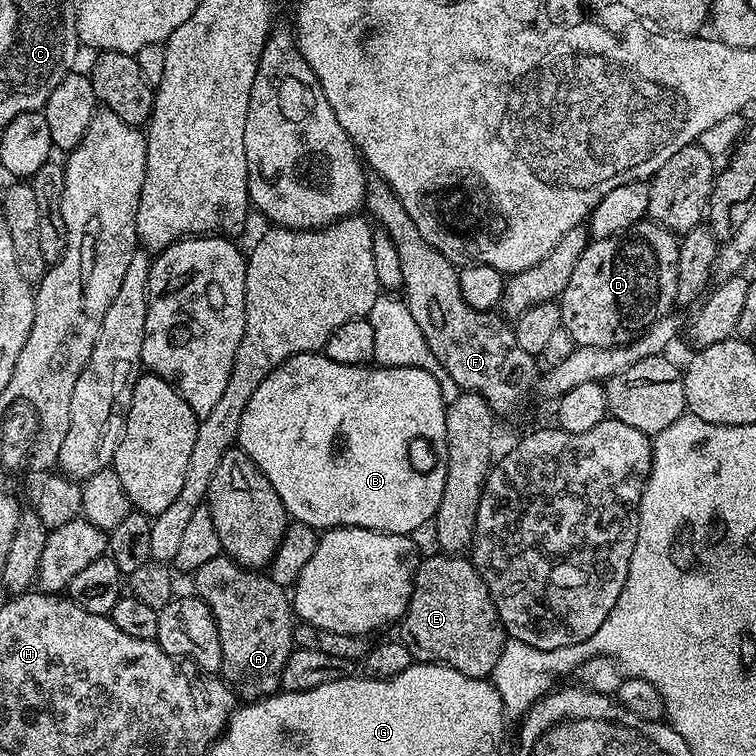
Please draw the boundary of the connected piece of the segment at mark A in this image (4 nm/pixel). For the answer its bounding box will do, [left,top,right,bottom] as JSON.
[194,554,294,702]

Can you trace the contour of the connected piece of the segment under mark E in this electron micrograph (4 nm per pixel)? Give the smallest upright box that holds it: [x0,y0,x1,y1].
[398,554,506,680]

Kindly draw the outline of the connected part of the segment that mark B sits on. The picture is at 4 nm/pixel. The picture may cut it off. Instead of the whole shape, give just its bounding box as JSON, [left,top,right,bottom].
[238,352,448,534]

